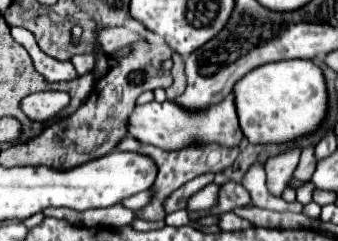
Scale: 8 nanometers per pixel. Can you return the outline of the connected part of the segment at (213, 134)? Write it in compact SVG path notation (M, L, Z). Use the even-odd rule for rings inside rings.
M228 93L220 103L208 105L204 109L188 109L180 107L174 101L152 101L144 107L136 107L128 121L128 133L136 137L140 143L150 143L164 151L182 151L186 147L204 147L204 145L220 145L220 147L238 147L244 139L238 119L236 119L236 103L234 93Z

